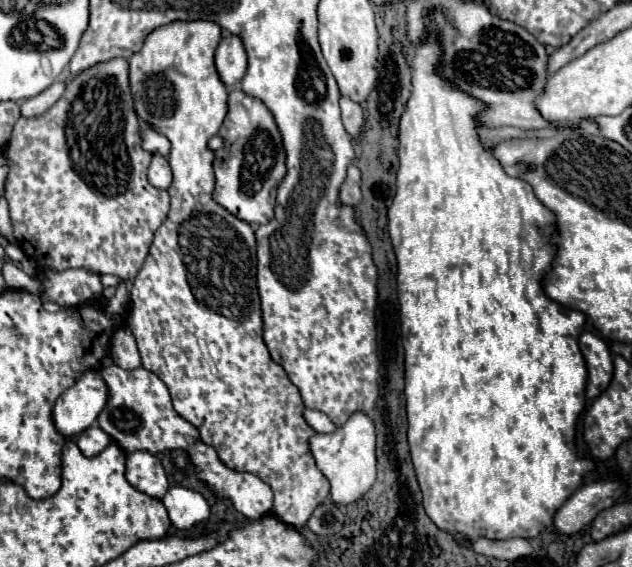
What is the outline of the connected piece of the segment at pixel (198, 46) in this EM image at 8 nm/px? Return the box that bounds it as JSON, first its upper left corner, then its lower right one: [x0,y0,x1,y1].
[127,20,329,528]

